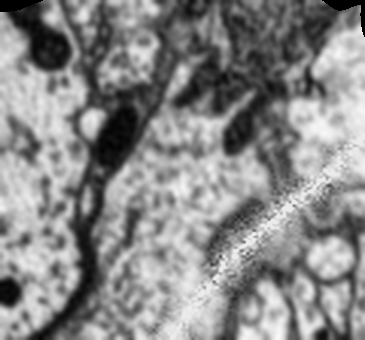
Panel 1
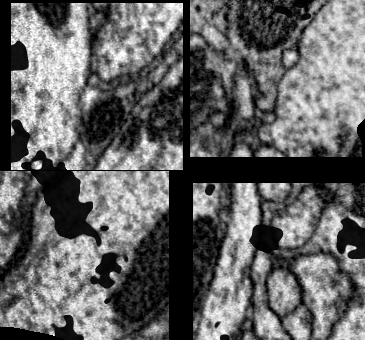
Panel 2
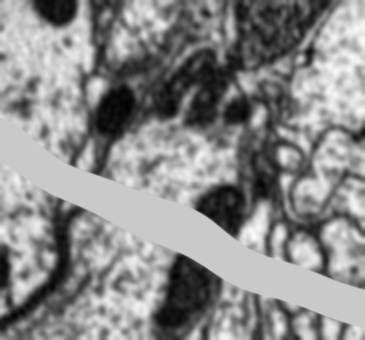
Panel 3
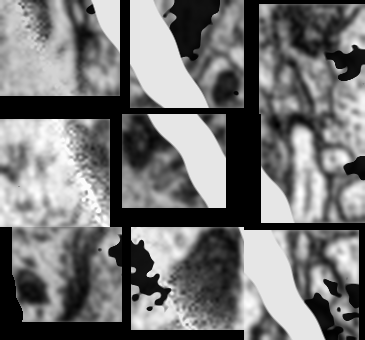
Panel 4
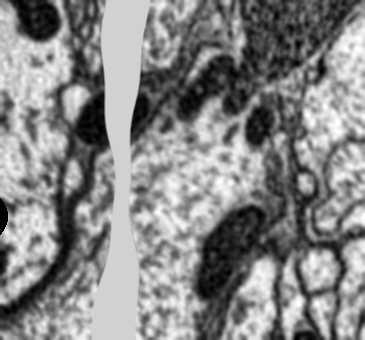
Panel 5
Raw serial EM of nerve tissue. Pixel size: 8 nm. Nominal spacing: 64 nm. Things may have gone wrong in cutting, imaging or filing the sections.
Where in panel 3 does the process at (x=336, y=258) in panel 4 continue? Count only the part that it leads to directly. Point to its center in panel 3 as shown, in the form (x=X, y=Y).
(x=352, y=259)

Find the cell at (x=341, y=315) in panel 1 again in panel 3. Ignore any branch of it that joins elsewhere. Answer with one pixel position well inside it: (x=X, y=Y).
(x=305, y=326)

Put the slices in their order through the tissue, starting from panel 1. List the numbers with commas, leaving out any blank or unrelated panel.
1, 5, 3, 2, 4

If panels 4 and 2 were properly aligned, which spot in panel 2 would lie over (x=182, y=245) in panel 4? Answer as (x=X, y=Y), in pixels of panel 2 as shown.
(x=140, y=223)

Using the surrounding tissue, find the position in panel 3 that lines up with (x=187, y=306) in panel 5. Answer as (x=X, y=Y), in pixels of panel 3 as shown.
(x=164, y=316)

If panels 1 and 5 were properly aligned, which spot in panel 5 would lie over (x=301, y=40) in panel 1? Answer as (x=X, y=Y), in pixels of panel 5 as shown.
(x=320, y=33)

